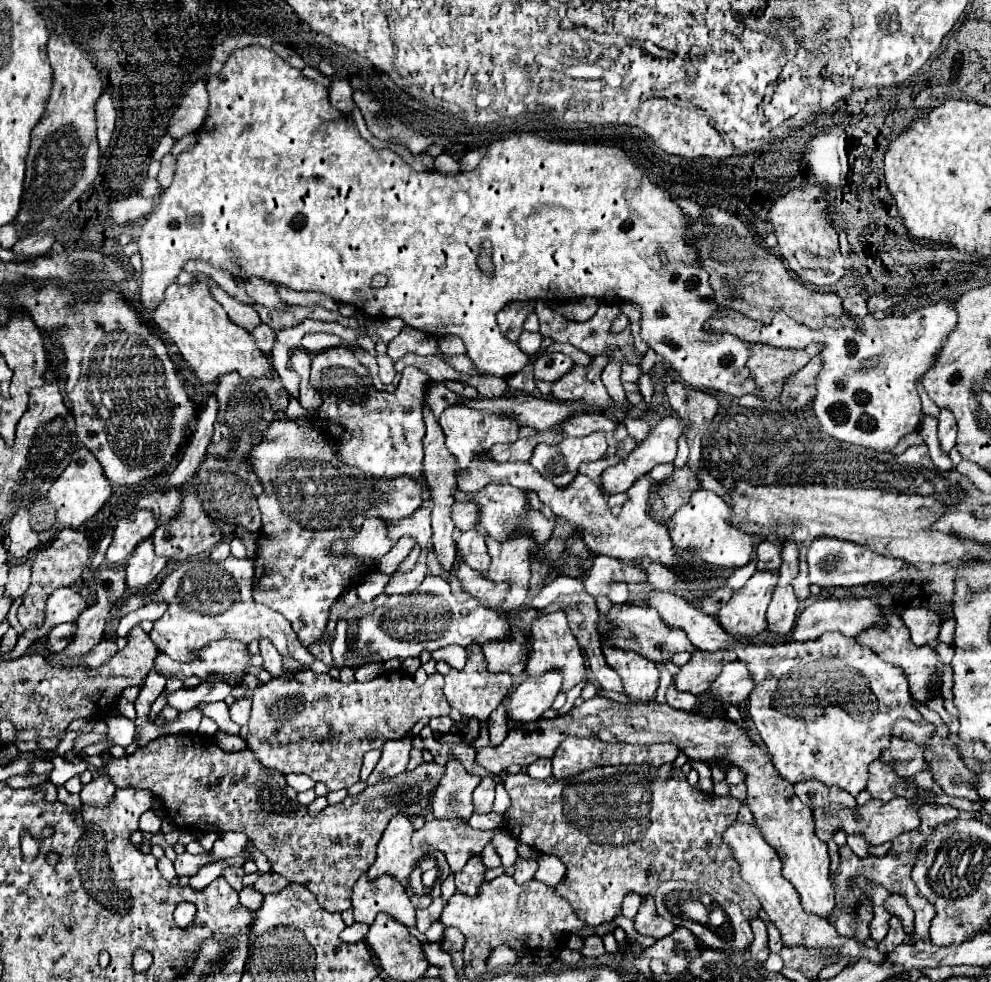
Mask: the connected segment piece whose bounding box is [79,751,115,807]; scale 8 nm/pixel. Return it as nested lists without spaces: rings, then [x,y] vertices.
[[[105,751],[105,753],[101,753],[101,759],[103,759],[103,767],[99,769],[99,775],[95,779],[91,779],[89,783],[85,783],[79,793],[79,797],[85,805],[97,805],[97,807],[107,805],[115,793],[115,785],[111,783],[109,777],[105,777],[105,767],[109,765],[111,755]]]

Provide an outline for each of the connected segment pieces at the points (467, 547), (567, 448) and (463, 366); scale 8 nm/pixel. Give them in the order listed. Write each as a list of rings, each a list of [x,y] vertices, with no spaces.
[[[471,529],[471,531],[461,533],[461,537],[459,537],[459,541],[457,541],[457,549],[459,549],[461,559],[463,559],[469,567],[481,571],[483,575],[489,571],[487,547],[485,547],[485,541],[479,537],[477,531]]]
[[[595,431],[587,437],[565,437],[557,445],[559,455],[565,459],[565,469],[571,475],[577,475],[577,469],[581,463],[601,459],[605,449],[607,449],[607,443],[605,443],[603,431]]]
[[[455,355],[455,357],[451,357],[451,359],[445,359],[453,369],[457,369],[459,373],[467,373],[467,375],[479,375],[477,371],[475,371],[475,367],[471,365],[471,361],[469,361],[469,357],[467,355]]]

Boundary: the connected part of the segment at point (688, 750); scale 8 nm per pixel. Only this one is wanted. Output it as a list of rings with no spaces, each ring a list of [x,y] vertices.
[[[593,697],[561,717],[539,719],[529,725],[517,725],[515,729],[509,729],[501,745],[495,747],[493,743],[489,743],[487,747],[479,749],[475,755],[475,763],[485,767],[489,773],[499,775],[507,771],[507,767],[513,763],[527,767],[539,757],[553,757],[553,751],[565,737],[589,737],[591,733],[609,743],[675,743],[683,755],[695,761],[727,763],[739,767],[745,773],[749,809],[765,841],[781,857],[783,877],[793,883],[793,887],[801,895],[801,905],[807,913],[831,919],[831,913],[835,909],[835,891],[829,881],[831,859],[827,853],[827,845],[815,835],[813,809],[801,803],[801,799],[793,791],[793,785],[777,773],[769,753],[763,751],[755,741],[751,741],[747,731],[729,717],[707,717],[703,713],[671,709],[669,705],[659,703],[617,703],[607,697]]]

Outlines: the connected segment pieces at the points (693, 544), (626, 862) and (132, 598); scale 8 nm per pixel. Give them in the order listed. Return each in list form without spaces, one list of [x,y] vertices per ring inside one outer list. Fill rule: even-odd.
[[[697,489],[693,497],[677,509],[677,513],[669,519],[669,535],[677,549],[693,551],[703,561],[717,565],[717,567],[741,567],[751,559],[753,541],[751,535],[743,533],[741,529],[730,525],[726,519],[730,514],[729,505],[719,495],[707,489]]]
[[[671,763],[657,769],[647,765],[595,767],[565,781],[555,781],[553,777],[537,781],[525,773],[507,773],[503,785],[511,797],[511,807],[503,813],[503,829],[519,843],[563,861],[567,867],[567,881],[557,893],[573,905],[573,911],[587,925],[595,927],[615,919],[621,913],[621,903],[627,893],[655,897],[659,885],[671,879],[709,885],[739,905],[747,919],[759,917],[761,903],[749,893],[749,885],[739,877],[737,861],[721,841],[725,827],[737,819],[741,803],[731,795],[717,797],[715,793],[691,787],[681,767]]]
[[[193,557],[191,561],[183,561],[173,573],[169,573],[157,589],[149,591],[149,593],[131,593],[129,597],[121,599],[121,605],[117,605],[115,615],[121,619],[123,615],[127,615],[129,611],[135,611],[147,603],[167,603],[167,611],[163,613],[161,619],[157,619],[153,623],[153,629],[149,633],[151,641],[157,645],[157,649],[161,649],[163,653],[167,653],[171,659],[175,661],[191,661],[193,653],[197,649],[201,649],[203,645],[211,643],[211,641],[219,641],[219,639],[239,639],[243,643],[251,643],[253,639],[259,637],[269,637],[271,643],[275,646],[277,651],[283,656],[293,658],[303,665],[309,667],[315,657],[307,651],[307,647],[302,645],[298,640],[296,634],[288,620],[277,613],[267,609],[265,605],[259,605],[253,599],[253,559],[235,559],[235,557],[227,557],[225,561],[211,561],[209,557]]]

